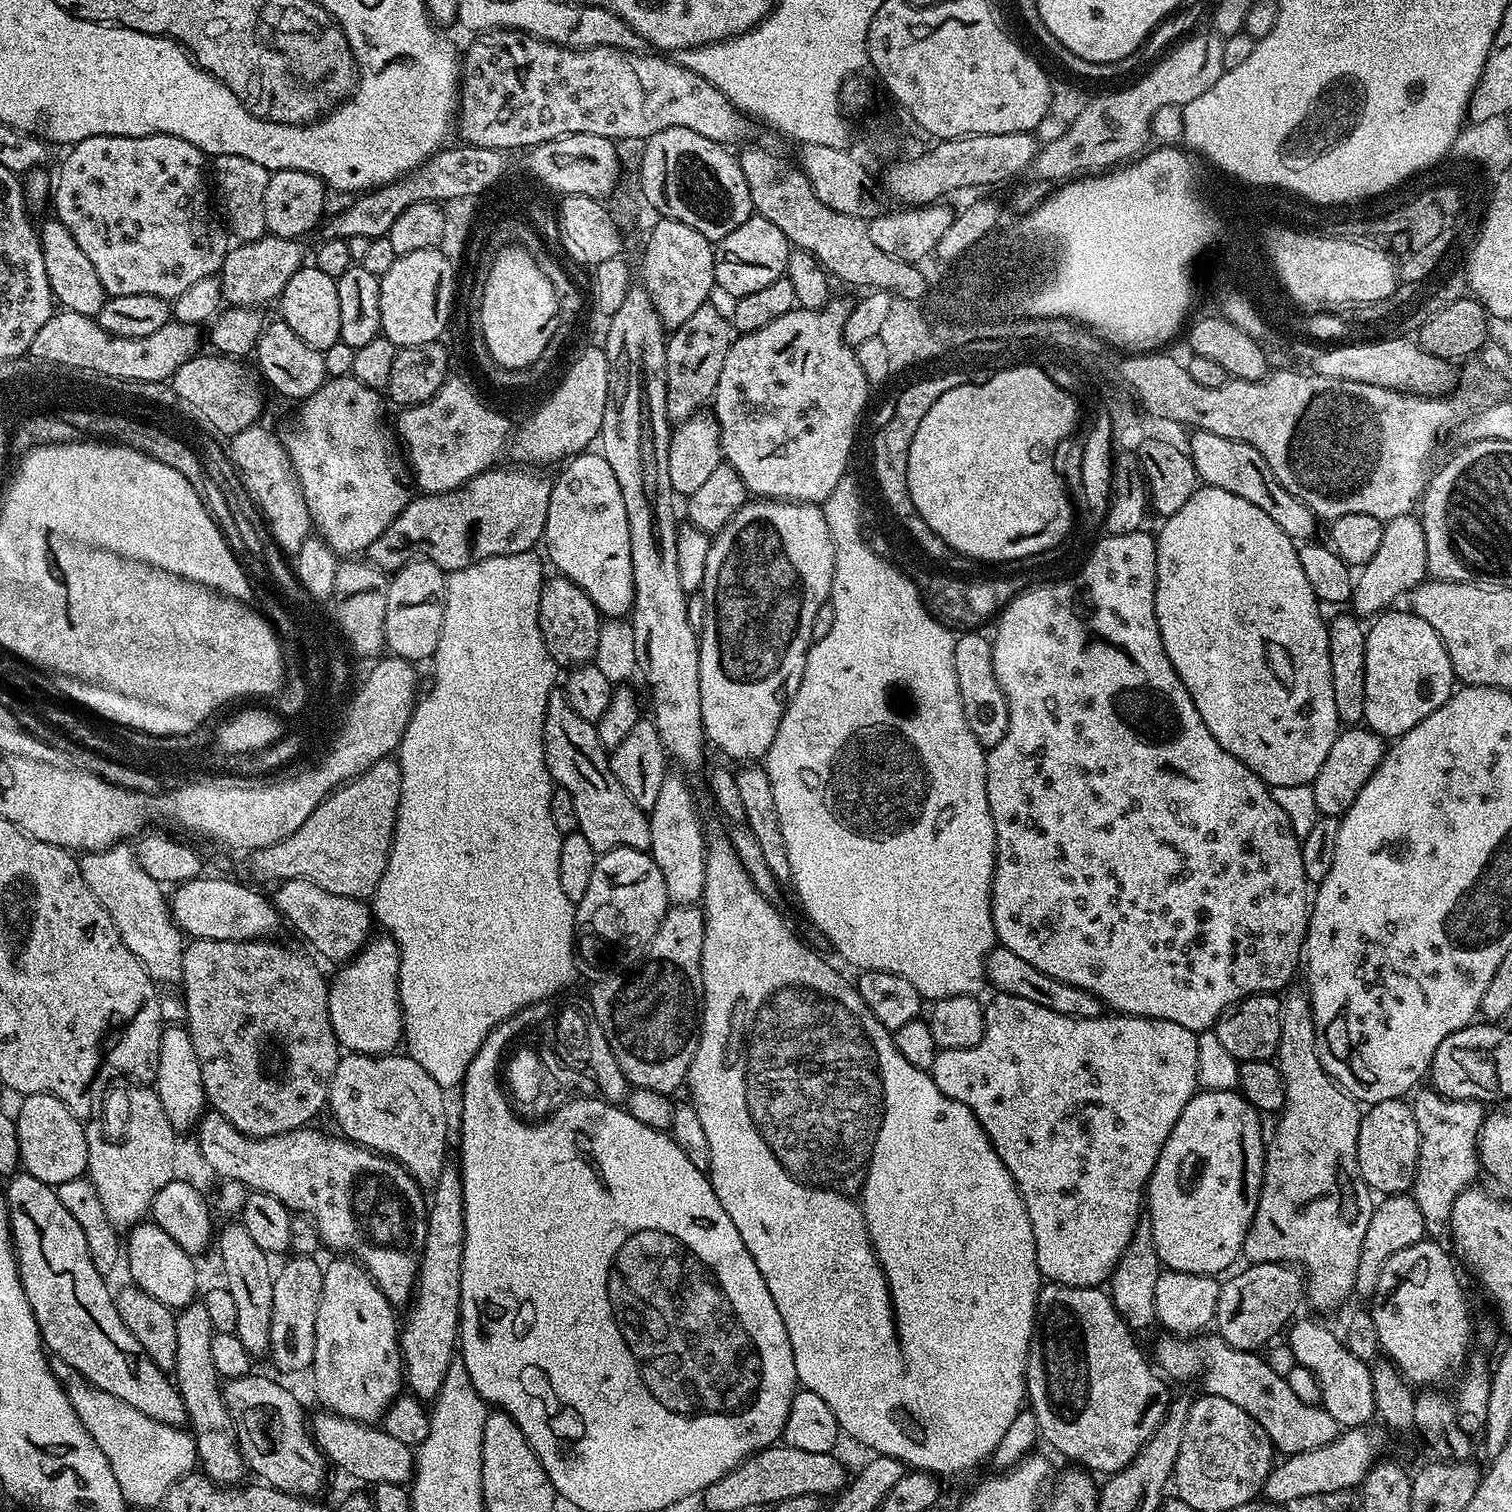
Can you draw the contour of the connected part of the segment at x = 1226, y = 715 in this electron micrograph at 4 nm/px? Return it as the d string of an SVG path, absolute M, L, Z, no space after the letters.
M1197 487L1196 493L1173 516L1167 517L1156 536L1156 585L1154 586L1154 614L1158 618L1158 634L1162 634L1162 646L1166 650L1166 658L1170 658L1170 666L1182 678L1182 686L1194 698L1194 706L1198 706L1198 714L1202 714L1202 722L1206 722L1206 730L1214 734L1218 746L1226 750L1238 762L1242 762L1258 778L1272 788L1278 786L1302 786L1311 784L1322 770L1322 762L1326 762L1326 754L1330 754L1330 746L1334 746L1337 736L1342 731L1338 718L1338 706L1334 706L1334 686L1330 678L1330 646L1328 645L1328 626L1323 616L1322 605L1317 600L1314 590L1310 590L1310 582L1306 582L1306 574L1302 571L1302 562L1298 562L1297 545L1273 522L1258 506L1246 502L1246 498L1238 498L1238 494L1230 494L1230 490Z

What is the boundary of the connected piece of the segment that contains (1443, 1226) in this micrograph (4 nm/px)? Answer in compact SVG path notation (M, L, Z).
M1417 1091L1410 1100L1414 1122L1418 1122L1420 1135L1418 1166L1410 1194L1418 1202L1418 1210L1422 1210L1425 1233L1429 1237L1440 1238L1443 1232L1445 1235L1449 1231L1450 1214L1454 1210L1458 1194L1477 1183L1478 1145L1486 1108L1479 1100L1451 1100L1448 1097L1451 1095L1443 1091L1431 1091Z

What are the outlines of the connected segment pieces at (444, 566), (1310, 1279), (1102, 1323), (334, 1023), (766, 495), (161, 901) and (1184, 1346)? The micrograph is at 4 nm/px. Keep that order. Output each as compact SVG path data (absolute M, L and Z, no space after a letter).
M500 466L493 467L486 472L480 472L470 481L470 486L457 488L455 492L438 492L435 494L416 494L408 501L408 505L400 511L400 516L394 518L394 522L390 527L379 536L366 550L366 556L371 563L375 564L381 572L391 574L400 569L402 565L409 564L414 559L423 558L434 562L445 574L457 572L466 566L470 566L474 562L482 562L486 558L494 558L495 556L505 556L506 554L522 554L523 552L531 552L544 539L544 531L547 524L547 511L550 505L550 494L552 492L553 477L547 476L547 471L541 470L536 466L515 466L516 468L508 468L503 472Z
M1289 987L1282 996L1282 1030L1274 1057L1286 1086L1286 1102L1277 1119L1280 1121L1273 1132L1271 1129L1266 1144L1264 1184L1260 1187L1260 1201L1244 1239L1242 1256L1248 1264L1287 1262L1299 1266L1306 1273L1307 1299L1312 1299L1316 1308L1332 1308L1339 1300L1353 1295L1362 1238L1366 1238L1366 1226L1370 1226L1374 1196L1358 1170L1361 1105L1330 1079L1322 1062L1318 1062L1312 1003L1308 1001L1307 991L1296 987Z
M1051 1282L1045 1283L1041 1287L1036 1303L1036 1324L1032 1327L1032 1341L1028 1347L1028 1369L1024 1371L1026 1400L1030 1405L1030 1411L1036 1416L1043 1443L1048 1443L1054 1451L1061 1452L1066 1459L1072 1460L1068 1462L1076 1466L1083 1466L1092 1474L1097 1474L1096 1472L1111 1474L1122 1471L1139 1454L1142 1446L1156 1432L1156 1428L1168 1414L1170 1395L1168 1396L1167 1386L1169 1387L1169 1385L1166 1383L1165 1377L1153 1367L1150 1360L1150 1365L1148 1365L1147 1358L1140 1353L1140 1348L1132 1336L1135 1336L1133 1329L1129 1328L1128 1323L1120 1317L1111 1295L1103 1287L1079 1288L1078 1286L1062 1286Z
M388 934L375 935L341 968L331 979L328 990L331 1028L336 1040L351 1053L393 1053L404 1036L399 996L400 948L396 941Z
M832 298L823 308L806 309L795 307L791 312L782 314L782 318L774 318L766 326L762 326L753 332L746 332L737 335L733 339L730 350L726 354L726 362L722 362L722 374L718 374L718 386L714 397L714 415L720 427L720 451L723 459L729 466L742 478L744 485L748 487L749 493L753 497L765 500L790 500L797 504L823 505L824 499L842 484L845 479L844 471L850 468L848 441L858 431L856 423L860 420L860 415L864 412L864 407L870 404L870 385L869 373L866 368L860 365L860 360L854 348L844 340L844 324L850 311L850 304L844 300Z
M121 842L113 848L83 853L78 863L86 886L90 886L102 910L110 914L122 942L126 942L126 950L130 950L130 954L142 962L157 985L179 985L182 981L186 936L172 918L170 900L165 889L157 880L150 878L146 870L142 870L135 847L131 843Z
M1160 1334L1156 1340L1156 1360L1159 1371L1163 1373L1169 1381L1172 1380L1196 1380L1200 1376L1200 1384L1205 1393L1218 1398L1226 1398L1226 1402L1234 1402L1241 1410L1246 1410L1262 1430L1270 1438L1273 1449L1280 1454L1291 1454L1294 1452L1305 1452L1314 1450L1318 1446L1326 1446L1338 1434L1338 1425L1334 1418L1319 1403L1307 1404L1302 1402L1290 1390L1285 1377L1279 1372L1276 1373L1266 1361L1256 1352L1238 1350L1230 1346L1219 1334L1197 1334L1191 1338L1186 1336L1174 1336L1171 1334Z

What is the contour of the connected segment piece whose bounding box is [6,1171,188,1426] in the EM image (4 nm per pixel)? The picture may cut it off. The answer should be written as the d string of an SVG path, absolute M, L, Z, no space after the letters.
M26 1171L11 1177L7 1184L8 1225L12 1228L16 1264L20 1268L20 1281L34 1310L45 1349L55 1359L74 1366L74 1370L78 1370L78 1374L82 1374L98 1390L106 1390L106 1394L122 1398L122 1402L134 1406L134 1410L143 1416L167 1424L187 1425L188 1415L173 1377L154 1366L154 1362L150 1362L150 1354L142 1350L138 1338L126 1330L126 1322L122 1322L116 1309L113 1289L108 1289L104 1281L107 1279L101 1272L94 1270L94 1262L90 1262L90 1250L86 1250L86 1234L82 1234L82 1226L74 1222L74 1214L70 1214L70 1210L58 1202L55 1187L46 1182L38 1182L38 1178Z

